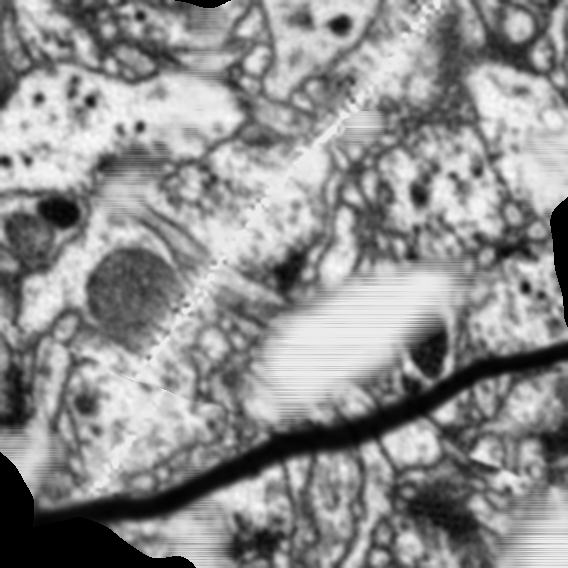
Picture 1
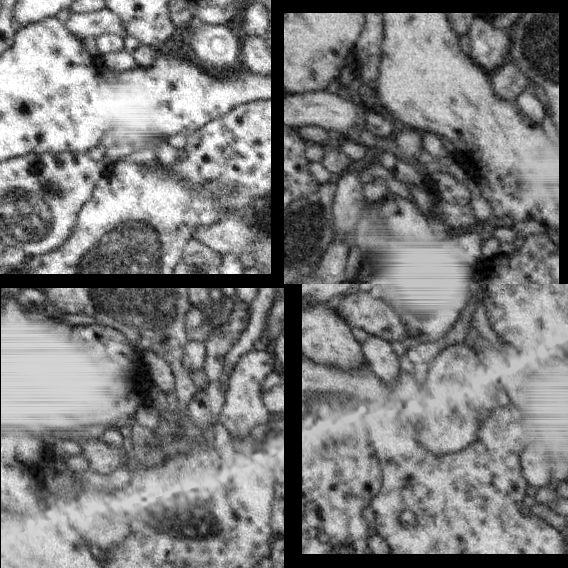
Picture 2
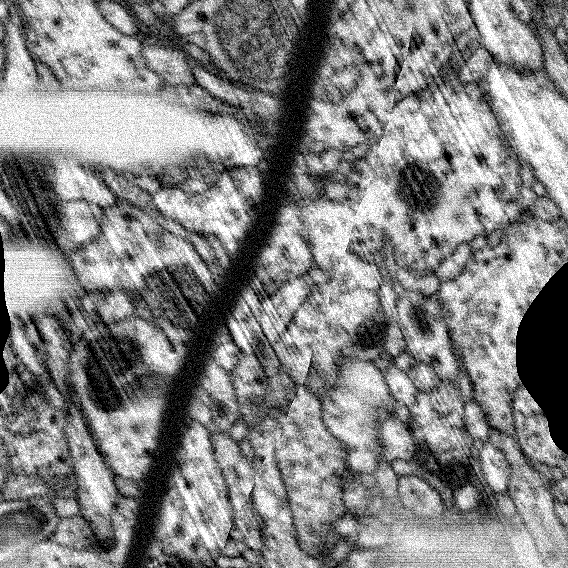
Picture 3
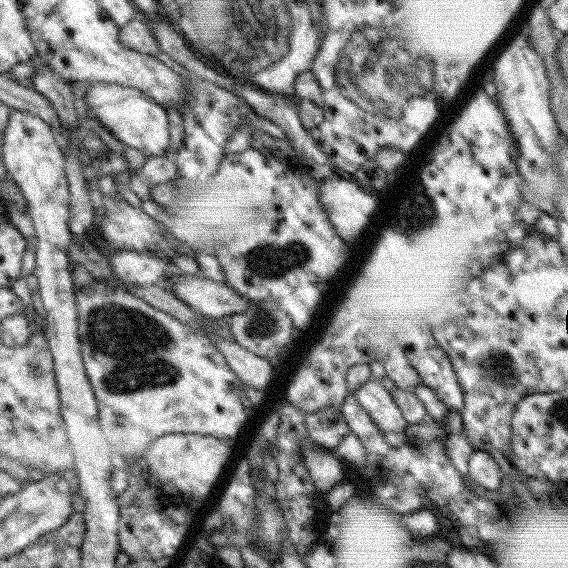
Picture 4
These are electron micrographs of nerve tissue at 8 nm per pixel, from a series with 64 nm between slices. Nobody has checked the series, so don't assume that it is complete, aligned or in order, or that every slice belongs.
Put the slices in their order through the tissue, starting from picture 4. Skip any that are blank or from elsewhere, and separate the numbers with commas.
4, 3, 1, 2

